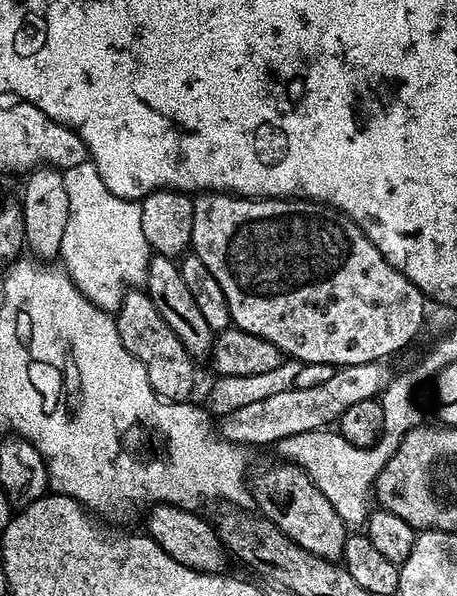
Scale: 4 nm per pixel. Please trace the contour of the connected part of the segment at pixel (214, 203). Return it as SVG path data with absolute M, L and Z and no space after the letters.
M203 192L193 201L195 210L195 226L191 226L192 255L203 258L203 266L215 274L215 282L219 282L219 290L223 290L223 298L227 298L227 310L229 319L236 327L244 330L247 334L255 334L267 342L271 342L284 354L301 364L314 364L323 362L331 364L337 368L346 368L356 364L366 364L376 360L385 362L396 352L401 352L417 335L421 332L421 327L425 324L425 304L427 297L418 290L407 277L363 234L363 230L351 218L347 218L343 213L328 204L319 204L315 200L298 200L296 198L282 198L270 200L268 198L250 198L248 196L235 196L223 192Z

